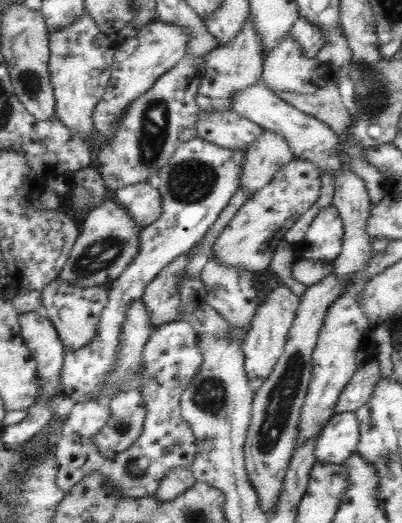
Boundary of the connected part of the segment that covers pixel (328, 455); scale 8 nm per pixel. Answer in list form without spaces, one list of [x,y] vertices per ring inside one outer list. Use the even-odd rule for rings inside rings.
[[[355,412],[336,413],[316,438],[316,460],[322,464],[342,464],[357,451],[358,442]]]

